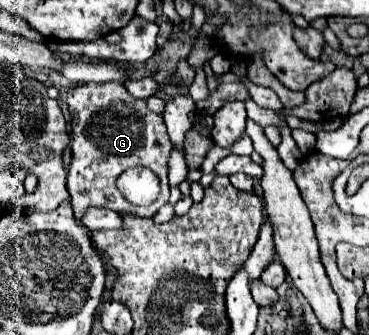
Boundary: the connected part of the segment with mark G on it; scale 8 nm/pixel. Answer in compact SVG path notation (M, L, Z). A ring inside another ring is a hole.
M118 82L74 86L66 94L66 104L72 114L72 162L68 166L66 186L74 216L80 220L88 206L102 206L116 212L132 212L152 218L170 198L168 158L172 144L162 114L148 110L146 100L134 98ZM132 166L146 166L160 178L160 194L150 206L130 204L116 188L118 176Z

